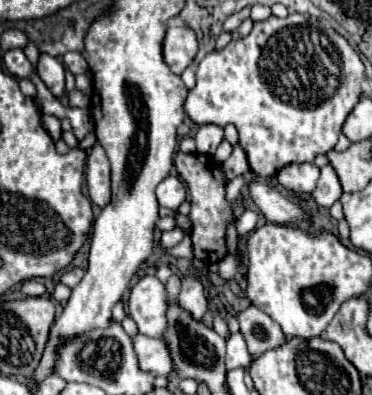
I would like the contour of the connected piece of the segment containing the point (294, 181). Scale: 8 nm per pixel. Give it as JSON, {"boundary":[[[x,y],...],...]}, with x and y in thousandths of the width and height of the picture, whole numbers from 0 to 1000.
{"boundary":[[[806,413],[806,418],[769,418],[758,433],[747,433],[742,453],[758,473],[785,478],[790,489],[839,489],[844,478],[844,448],[860,438],[860,428],[839,413]]]}

